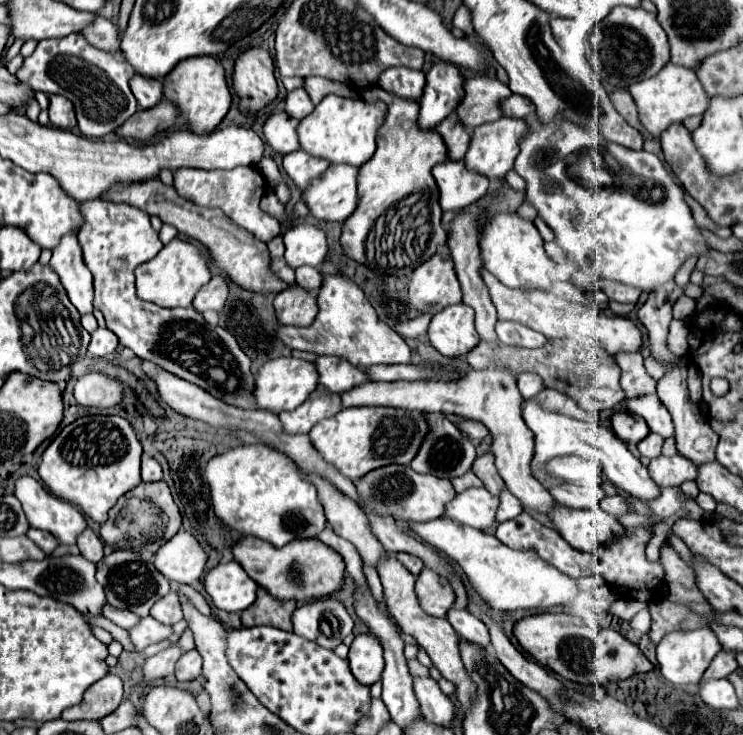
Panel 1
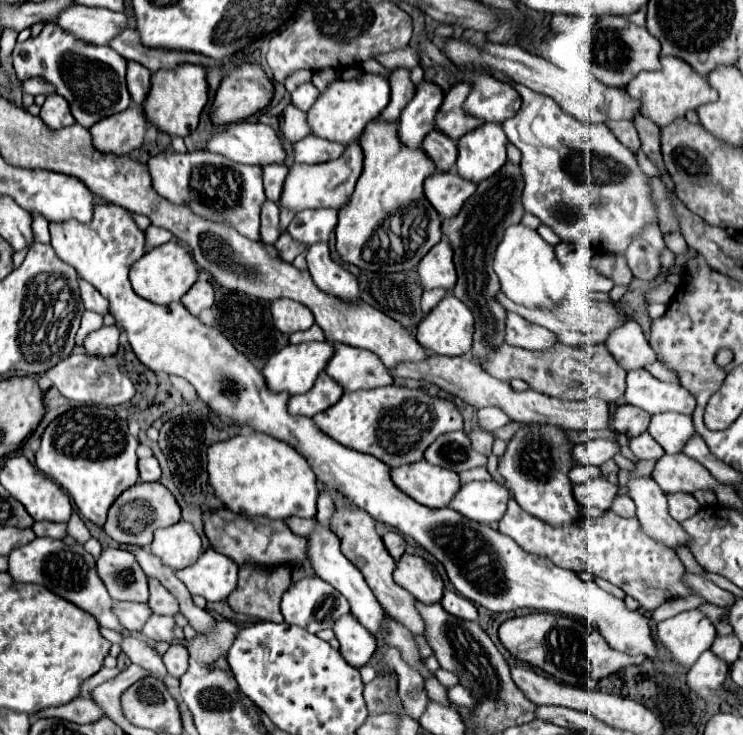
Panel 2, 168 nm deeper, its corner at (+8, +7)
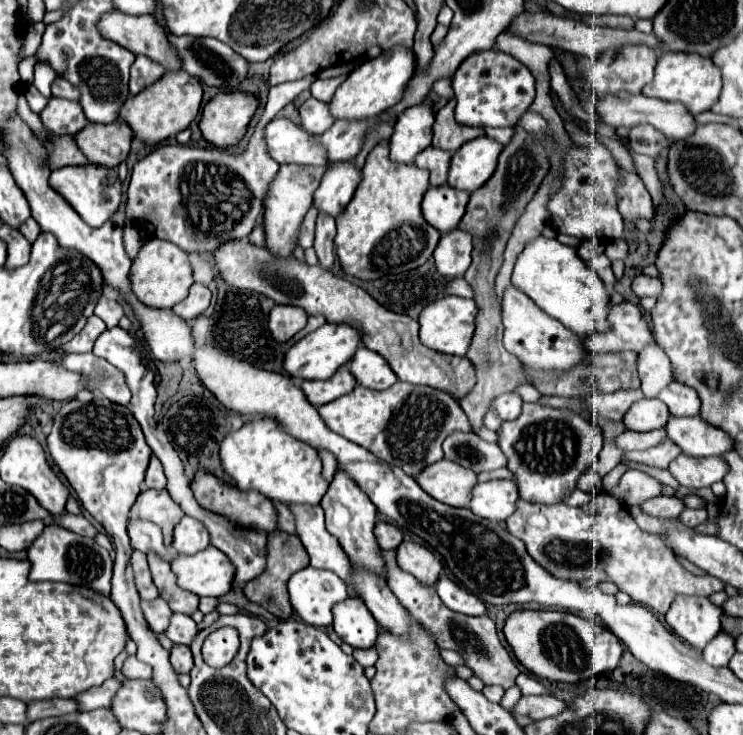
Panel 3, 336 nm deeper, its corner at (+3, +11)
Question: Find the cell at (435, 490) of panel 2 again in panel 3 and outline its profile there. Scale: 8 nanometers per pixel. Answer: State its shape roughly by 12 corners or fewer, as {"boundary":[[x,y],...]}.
{"boundary":[[452,460],[416,482],[438,502],[468,506],[476,474]]}

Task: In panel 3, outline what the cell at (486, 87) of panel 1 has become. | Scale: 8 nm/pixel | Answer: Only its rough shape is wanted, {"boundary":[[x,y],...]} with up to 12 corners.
{"boundary":[[454,100],[438,110],[432,146],[456,152],[484,128],[456,124]]}

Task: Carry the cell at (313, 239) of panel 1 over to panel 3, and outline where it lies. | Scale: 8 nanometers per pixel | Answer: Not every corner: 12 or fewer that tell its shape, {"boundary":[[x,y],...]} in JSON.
{"boundary":[[332,162],[314,192],[338,216],[362,180],[354,162]]}

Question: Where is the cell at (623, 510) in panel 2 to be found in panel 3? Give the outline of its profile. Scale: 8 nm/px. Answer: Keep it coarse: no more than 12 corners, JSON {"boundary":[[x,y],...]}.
{"boundary":[[676,496],[652,498],[640,508],[656,518],[680,516],[686,506]]}

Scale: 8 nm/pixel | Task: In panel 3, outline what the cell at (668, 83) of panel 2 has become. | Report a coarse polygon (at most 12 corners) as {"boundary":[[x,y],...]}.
{"boundary":[[664,52],[642,94],[696,114],[722,88],[710,58]]}

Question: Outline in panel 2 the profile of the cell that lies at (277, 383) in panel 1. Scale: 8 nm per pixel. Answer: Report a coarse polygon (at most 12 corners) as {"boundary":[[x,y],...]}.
{"boundary":[[329,342],[285,346],[263,366],[267,388],[307,392]]}

